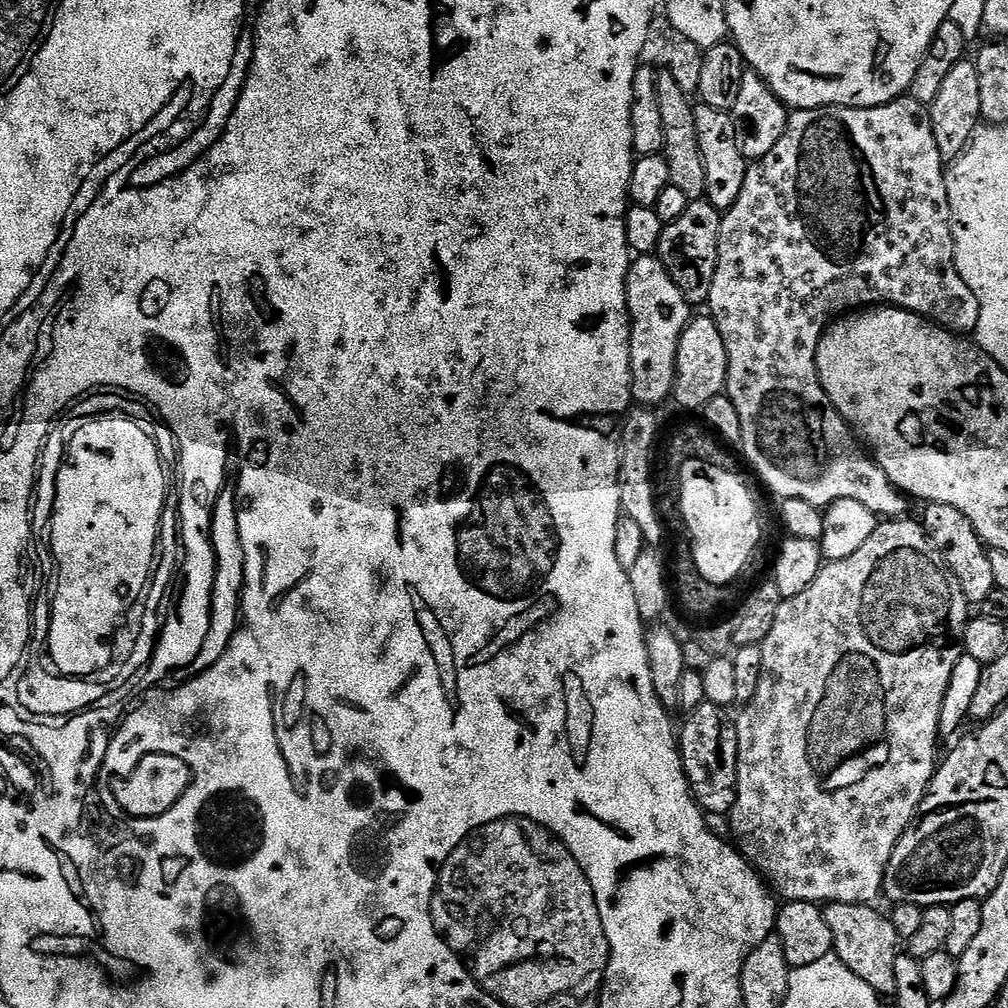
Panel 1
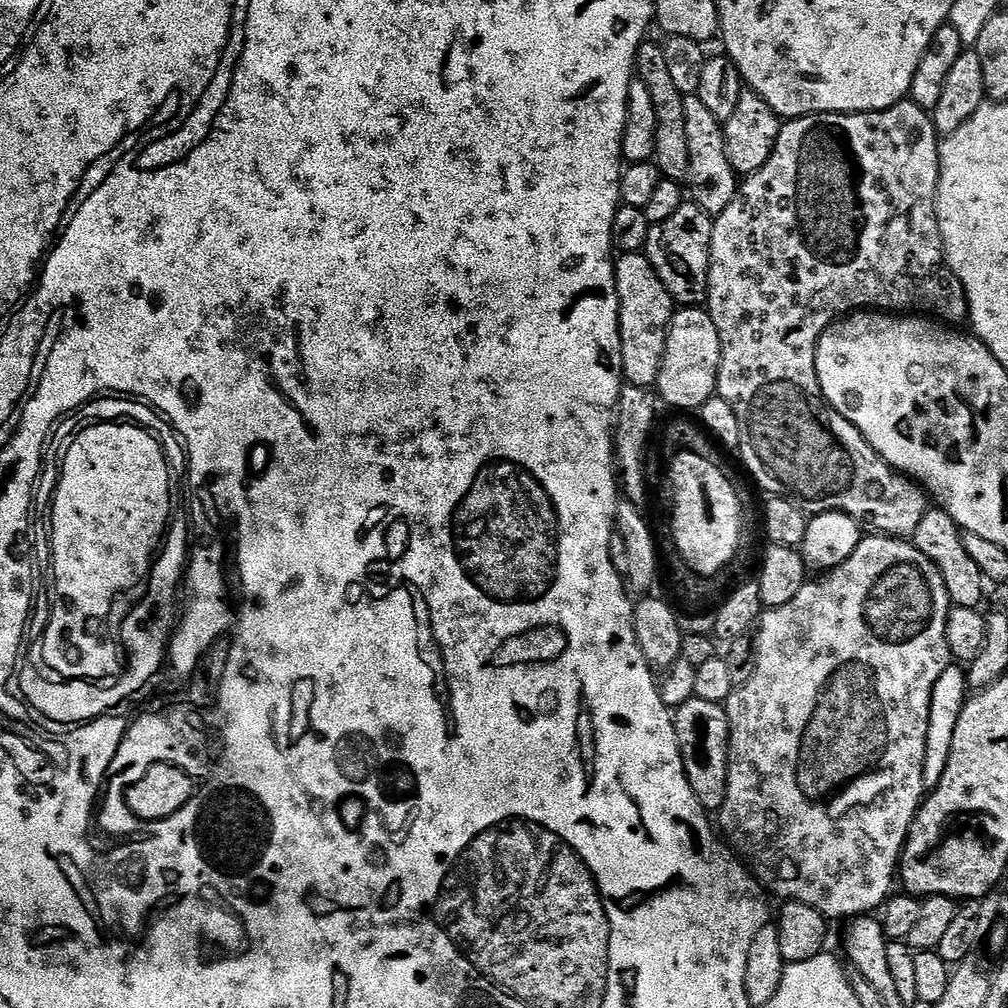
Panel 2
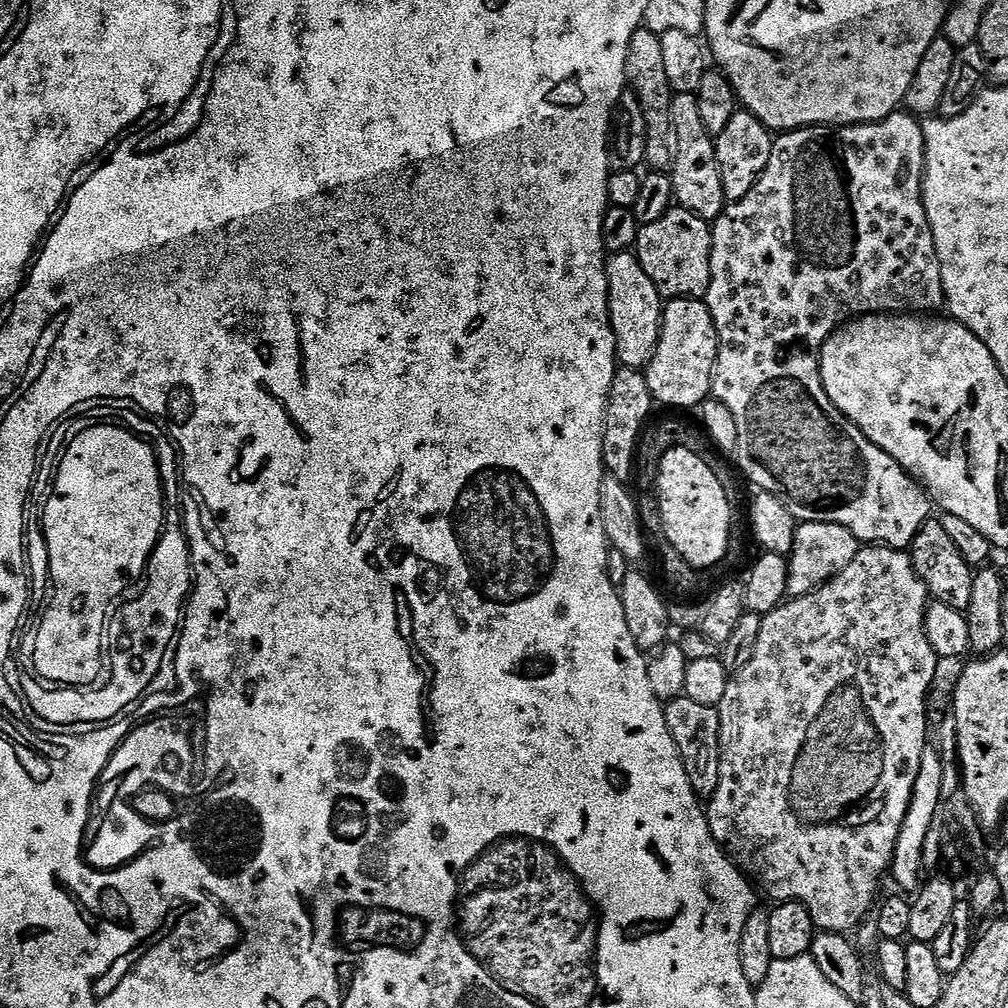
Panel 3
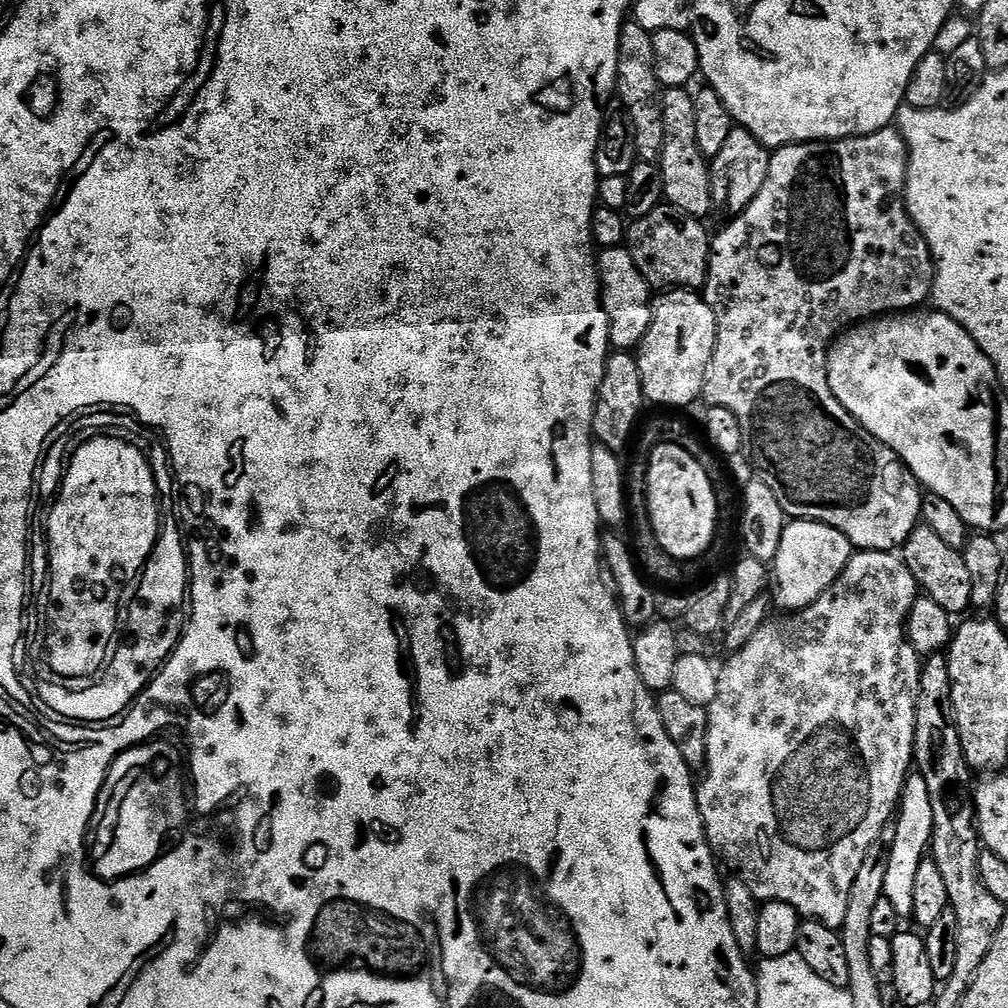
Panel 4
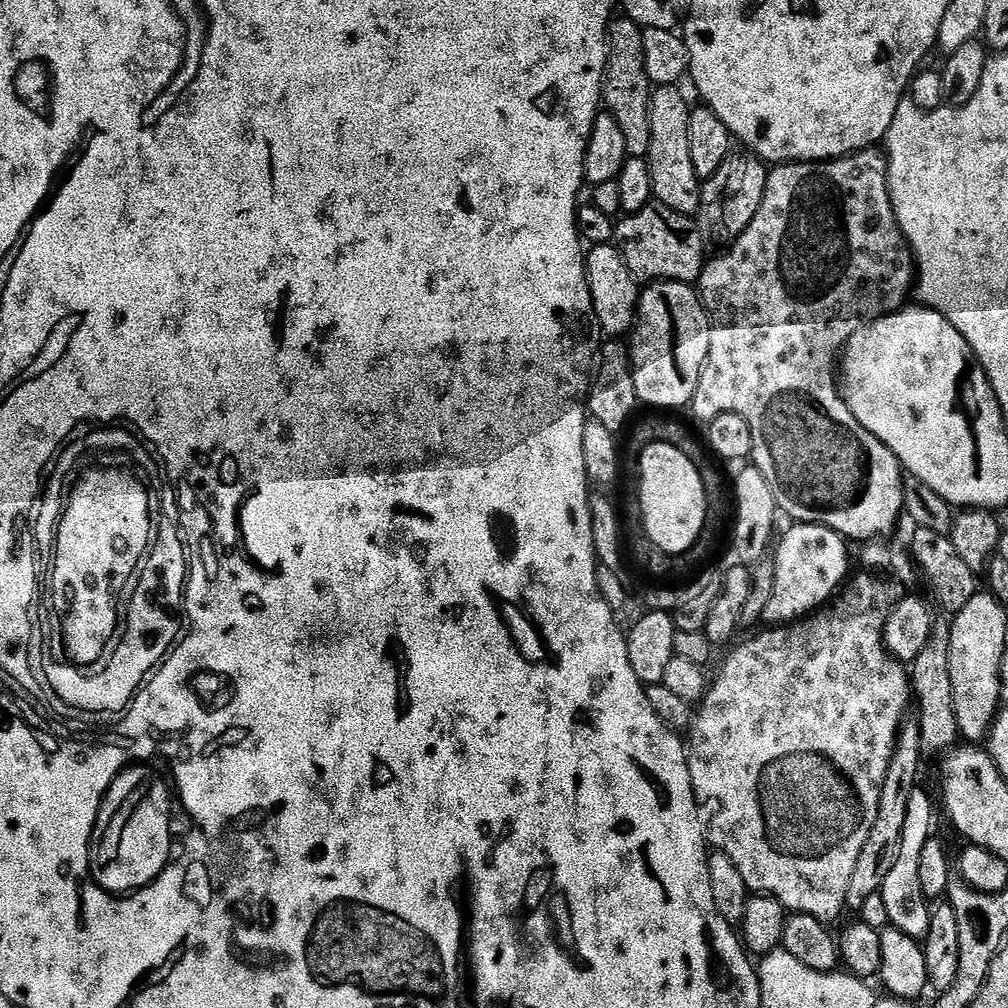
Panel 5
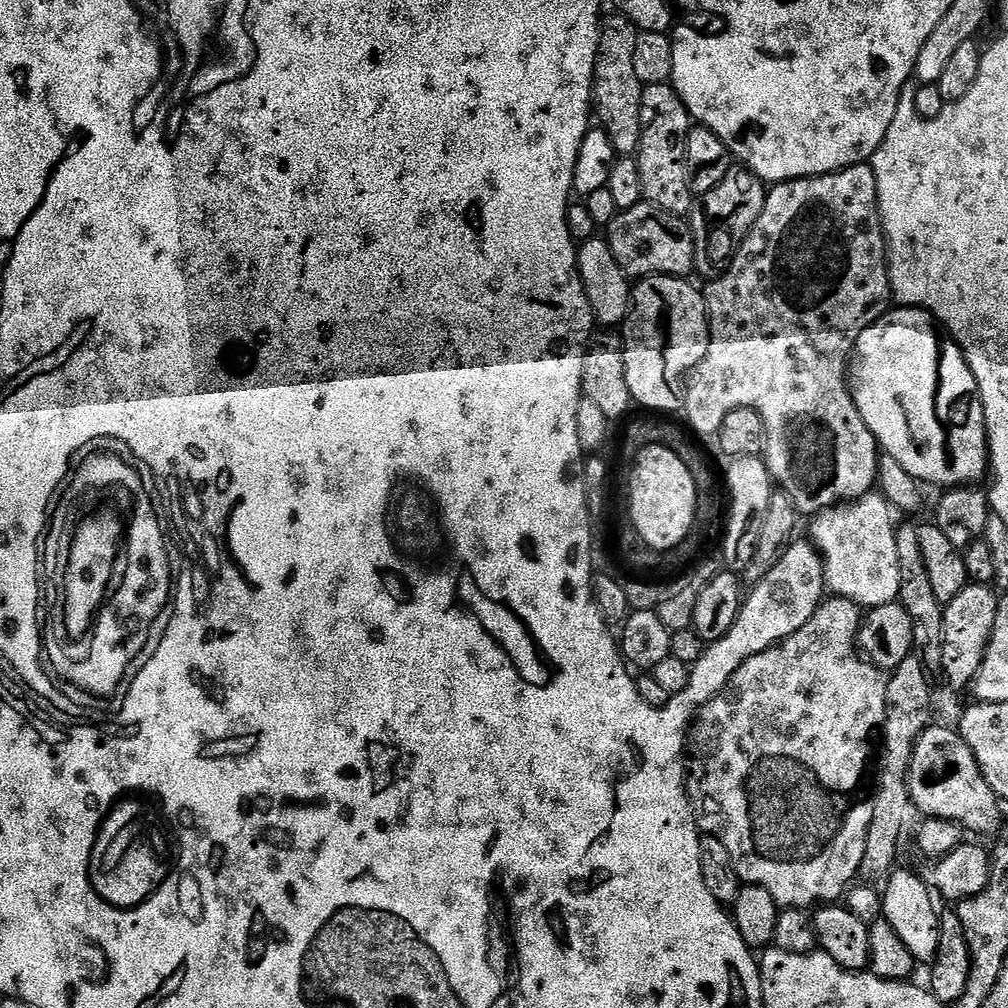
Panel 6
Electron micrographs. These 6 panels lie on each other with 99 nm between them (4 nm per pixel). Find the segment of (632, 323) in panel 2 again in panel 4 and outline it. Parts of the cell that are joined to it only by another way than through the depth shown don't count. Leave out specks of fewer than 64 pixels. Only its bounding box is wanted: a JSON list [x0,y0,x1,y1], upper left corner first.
[599,247,653,350]

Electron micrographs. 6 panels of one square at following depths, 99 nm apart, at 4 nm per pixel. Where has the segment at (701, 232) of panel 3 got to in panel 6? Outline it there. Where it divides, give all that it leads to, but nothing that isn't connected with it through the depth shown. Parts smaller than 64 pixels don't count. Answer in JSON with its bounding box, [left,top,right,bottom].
[606,202,696,278]

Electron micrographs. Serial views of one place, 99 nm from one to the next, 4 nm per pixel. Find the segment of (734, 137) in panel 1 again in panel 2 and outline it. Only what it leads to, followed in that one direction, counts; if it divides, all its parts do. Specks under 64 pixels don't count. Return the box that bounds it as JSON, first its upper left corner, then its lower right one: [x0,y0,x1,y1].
[684,94,738,218]

